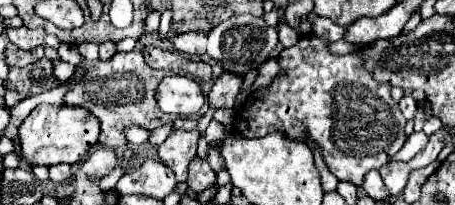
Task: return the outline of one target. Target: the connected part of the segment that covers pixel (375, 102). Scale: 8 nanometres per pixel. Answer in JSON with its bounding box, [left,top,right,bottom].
[233,35,407,185]

